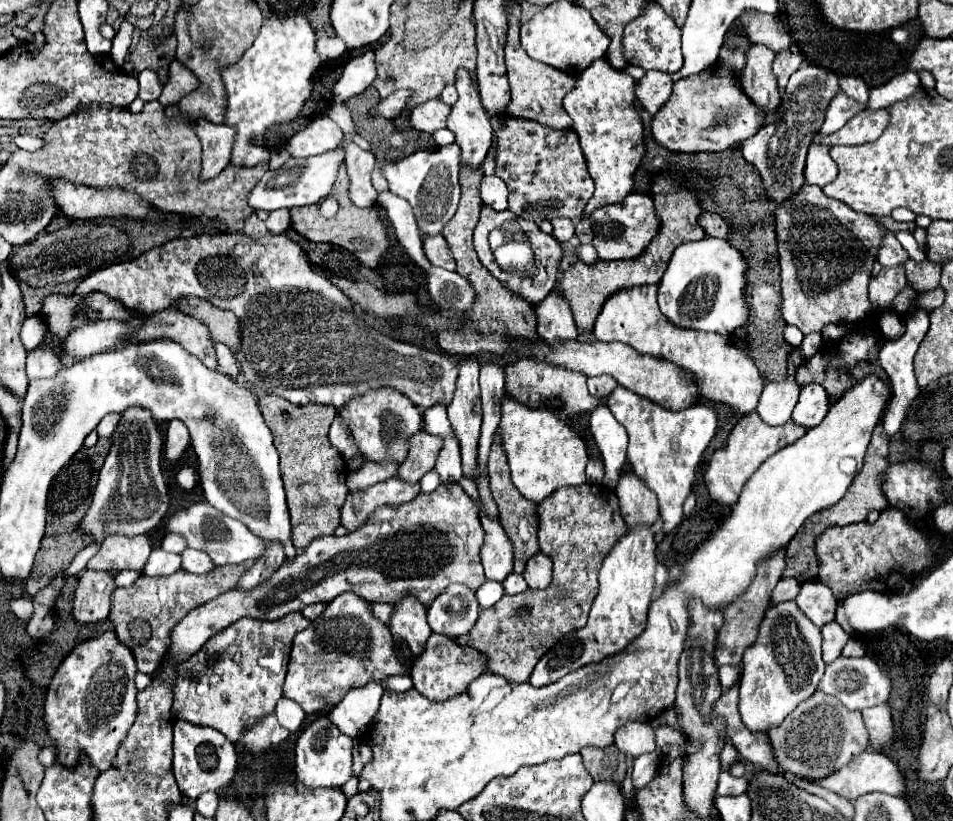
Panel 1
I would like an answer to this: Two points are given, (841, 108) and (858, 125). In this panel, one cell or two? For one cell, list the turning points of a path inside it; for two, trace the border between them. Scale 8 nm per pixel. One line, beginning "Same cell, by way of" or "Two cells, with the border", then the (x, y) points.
Two cells, with the border (820, 138), (838, 132), (853, 116), (866, 109)

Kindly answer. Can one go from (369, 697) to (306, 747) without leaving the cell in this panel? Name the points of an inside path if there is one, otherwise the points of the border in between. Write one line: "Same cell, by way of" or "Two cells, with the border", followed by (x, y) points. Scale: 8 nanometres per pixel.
Two cells, with the border (328, 711), (330, 719), (339, 727), (339, 730), (342, 730), (343, 734), (350, 736), (352, 739)

